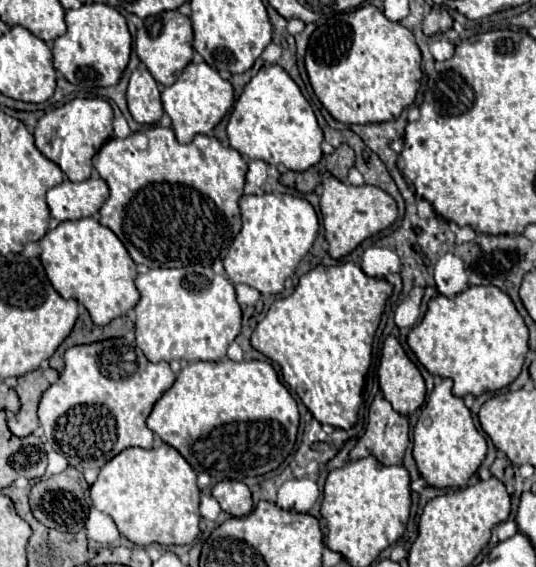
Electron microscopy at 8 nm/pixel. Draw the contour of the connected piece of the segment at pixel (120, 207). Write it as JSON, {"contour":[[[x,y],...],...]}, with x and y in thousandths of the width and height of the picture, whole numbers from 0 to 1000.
{"contour":[[[278,222],[272,265],[254,265],[246,243],[205,243],[175,275],[175,296],[205,332],[205,349],[187,367],[187,395],[205,402],[235,434],[254,466],[276,473],[336,473],[336,469],[396,469],[418,437],[448,409],[444,353],[455,342],[455,314],[463,289],[448,268],[418,257],[399,240],[366,240],[354,254],[336,254],[321,226]]]}

